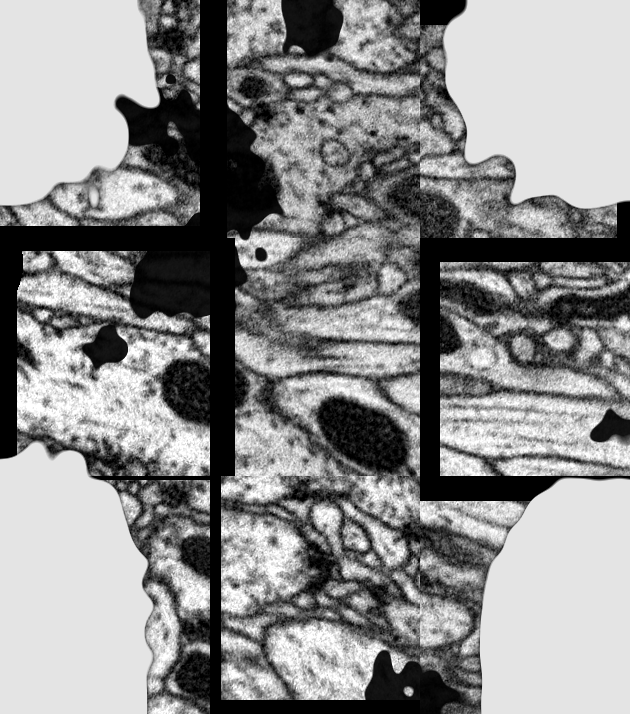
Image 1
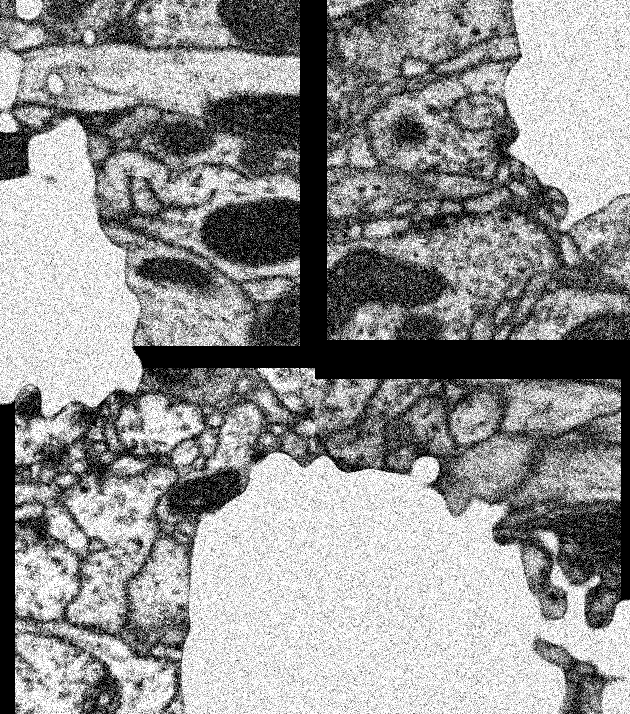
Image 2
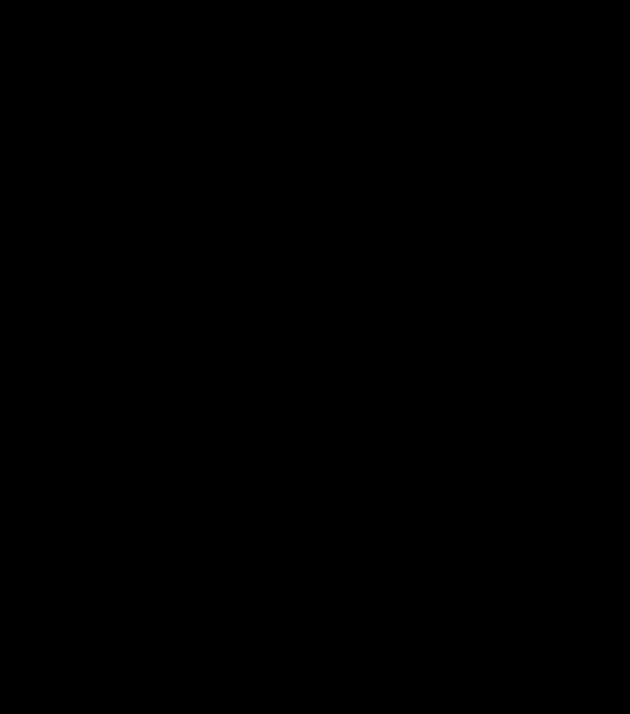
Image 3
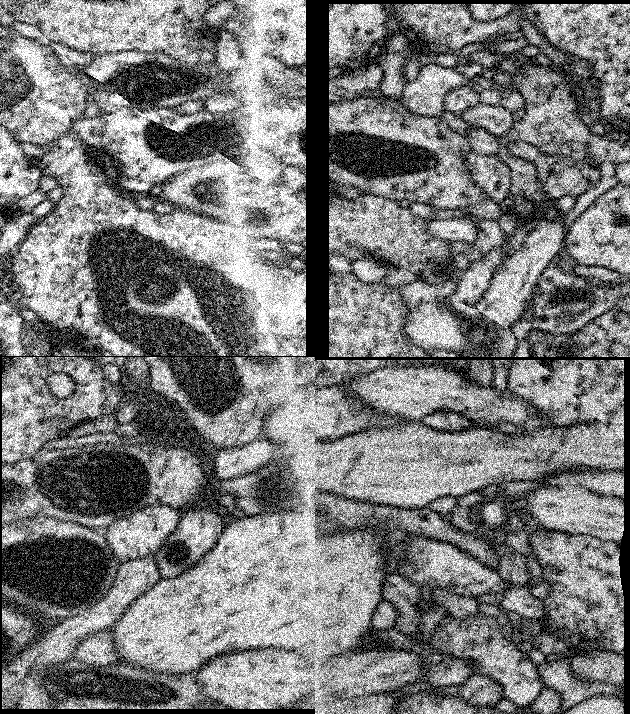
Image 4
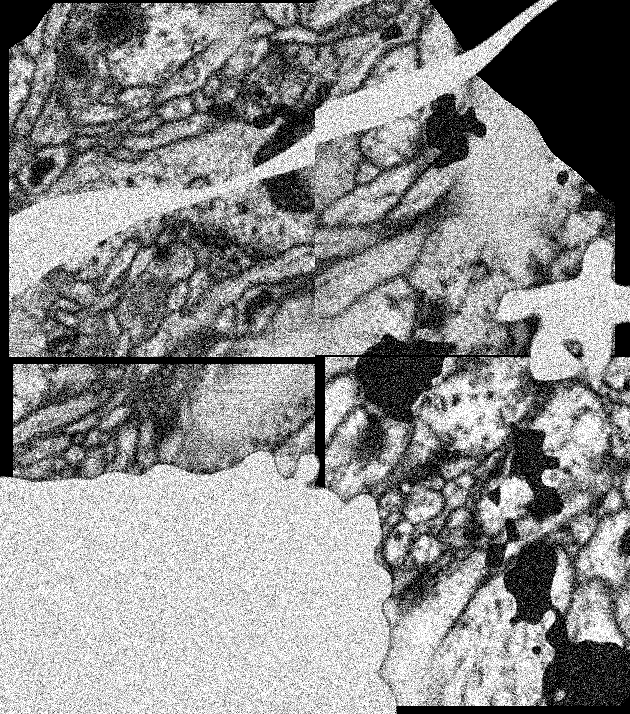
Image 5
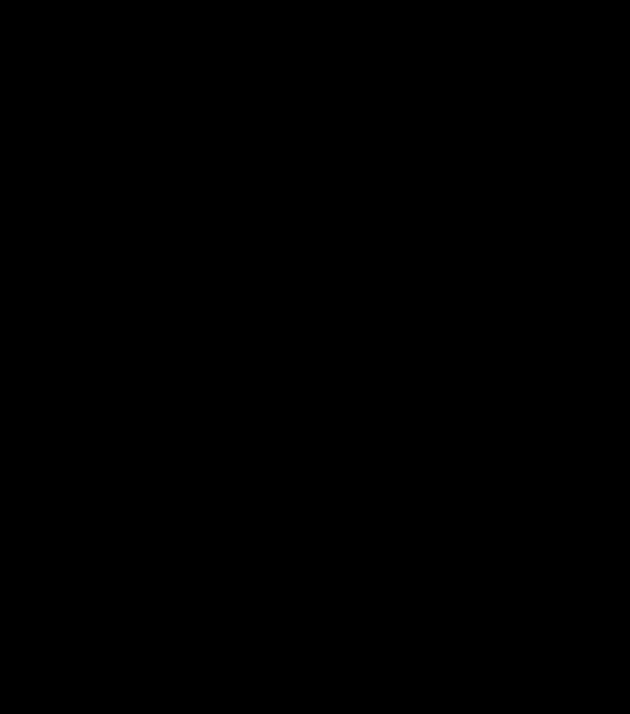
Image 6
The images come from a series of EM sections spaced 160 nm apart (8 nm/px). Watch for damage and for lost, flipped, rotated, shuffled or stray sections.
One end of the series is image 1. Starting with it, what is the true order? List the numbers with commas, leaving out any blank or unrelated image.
1, 5, 2, 4

